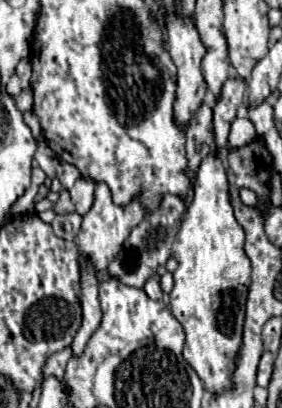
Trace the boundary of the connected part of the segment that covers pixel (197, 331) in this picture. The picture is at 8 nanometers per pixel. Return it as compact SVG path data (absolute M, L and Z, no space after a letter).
M211 150L199 164L195 182L193 182L193 198L181 220L181 228L175 236L173 258L179 262L179 266L173 272L175 286L169 294L171 312L183 324L185 336L187 336L183 356L193 366L193 370L203 380L203 384L209 392L217 392L217 390L223 390L225 386L229 386L229 374L237 362L237 350L241 348L245 298L247 298L247 290L251 284L251 260L247 258L247 254L243 250L243 240L245 240L245 232L237 224L237 220L233 216L233 206L229 200L227 170L223 166L223 160L217 156L217 152Z

